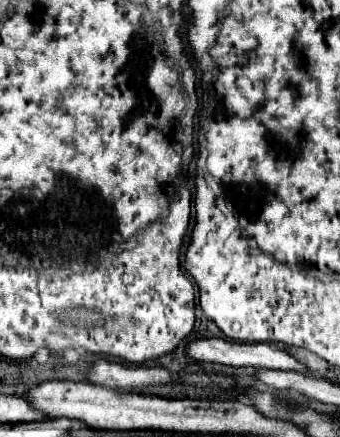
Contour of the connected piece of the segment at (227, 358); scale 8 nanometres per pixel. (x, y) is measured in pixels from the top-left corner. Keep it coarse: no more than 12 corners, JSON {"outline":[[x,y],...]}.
{"outline":[[225,339],[187,343],[195,361],[283,369],[311,375],[295,357],[267,343]]}

